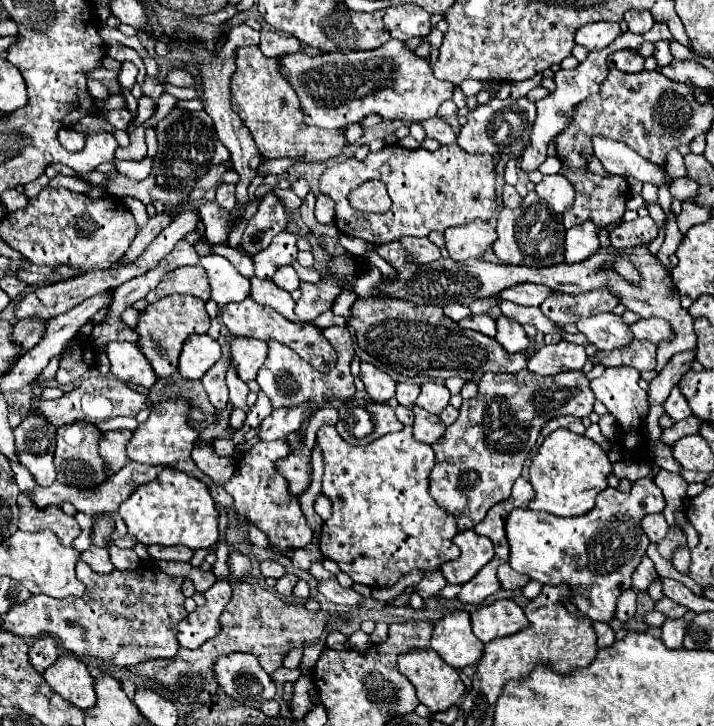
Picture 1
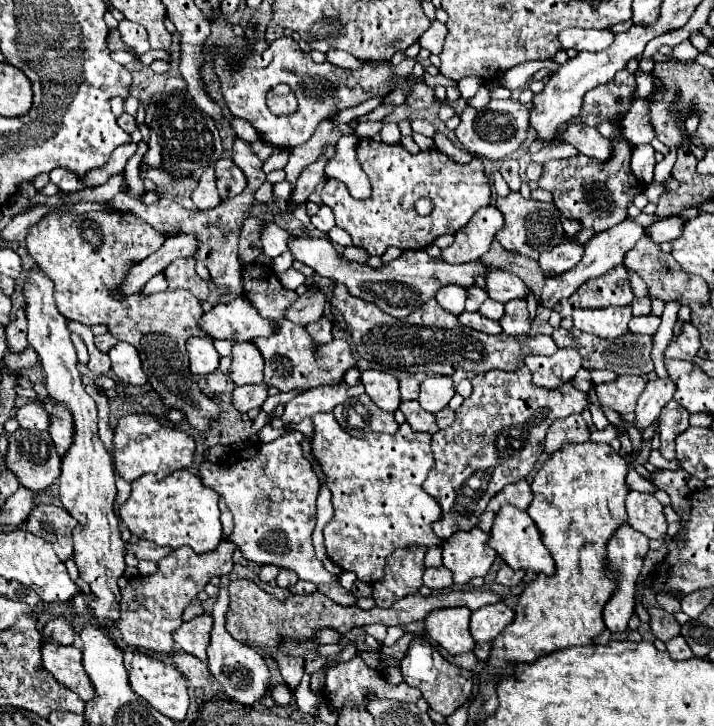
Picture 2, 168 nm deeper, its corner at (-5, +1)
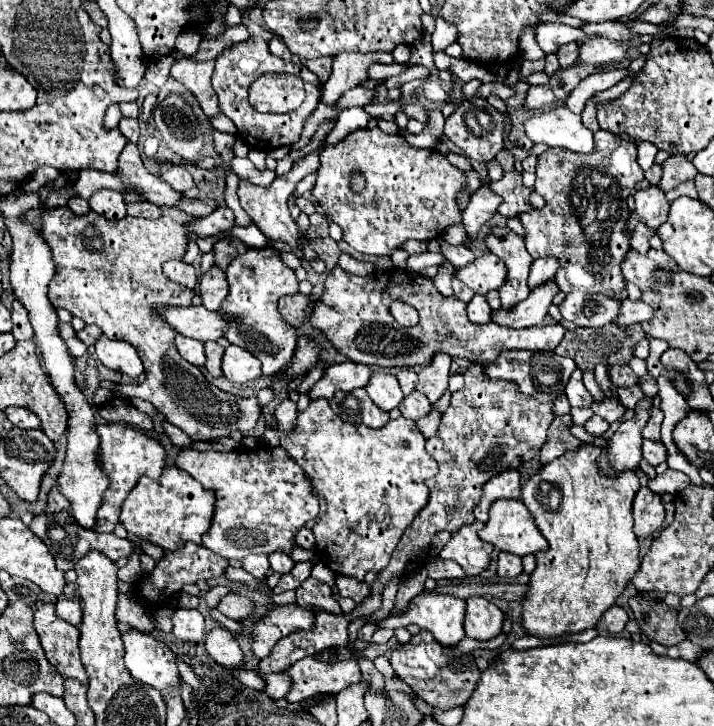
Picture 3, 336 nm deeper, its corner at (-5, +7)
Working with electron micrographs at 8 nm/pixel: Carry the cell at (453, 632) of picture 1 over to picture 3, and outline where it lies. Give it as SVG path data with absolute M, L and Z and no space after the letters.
M418 594L410 600L406 614L384 618L380 620L380 626L400 628L408 624L418 624L422 630L432 632L432 636L442 646L454 646L466 636L464 614L466 602L460 598L442 594Z

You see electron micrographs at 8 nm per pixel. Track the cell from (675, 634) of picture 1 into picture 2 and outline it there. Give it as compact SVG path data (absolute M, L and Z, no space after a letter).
M676 636L674 640L670 640L670 642L666 644L666 648L668 648L668 654L670 654L674 660L688 660L688 658L694 656L692 650L690 650L690 646L686 644L686 640L684 640L682 636Z

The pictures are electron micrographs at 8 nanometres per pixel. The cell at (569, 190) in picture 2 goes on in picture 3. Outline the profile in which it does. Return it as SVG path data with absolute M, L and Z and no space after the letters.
M606 130L596 132L594 140L596 148L586 156L560 147L548 148L538 156L534 188L546 200L546 206L520 216L526 230L524 242L532 258L560 256L556 284L564 294L572 290L602 292L604 296L626 300L626 280L620 270L630 250L630 238L622 232L630 214L626 198L644 180L644 172L636 162L634 142Z

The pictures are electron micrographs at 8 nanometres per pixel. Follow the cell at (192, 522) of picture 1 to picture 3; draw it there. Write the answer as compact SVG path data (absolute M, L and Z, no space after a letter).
M170 466L158 480L150 480L146 476L138 480L122 504L120 522L130 534L148 538L164 550L178 550L182 548L182 542L202 544L202 534L208 532L214 518L214 506L214 492L204 490L198 480L178 466Z

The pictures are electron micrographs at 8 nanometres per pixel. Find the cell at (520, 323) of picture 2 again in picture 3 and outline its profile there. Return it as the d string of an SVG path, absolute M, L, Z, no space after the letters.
M494 228L486 238L486 246L508 266L508 278L506 284L500 288L500 298L502 308L512 310L518 302L526 300L526 296L530 294L528 272L532 256L528 254L524 240L516 236L510 228Z

